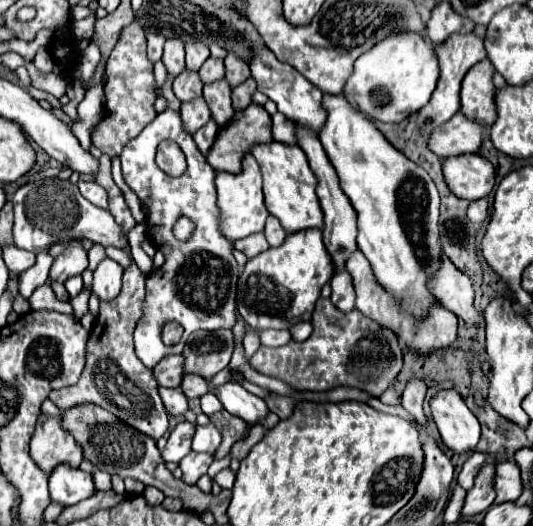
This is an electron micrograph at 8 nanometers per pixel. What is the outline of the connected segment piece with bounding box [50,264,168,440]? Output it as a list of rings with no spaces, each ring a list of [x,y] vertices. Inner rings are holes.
[[[132,264],[124,272],[124,284],[118,298],[114,298],[114,302],[100,302],[100,314],[94,320],[94,326],[86,344],[86,366],[82,370],[80,380],[74,386],[52,390],[50,400],[60,410],[66,410],[70,406],[84,404],[84,402],[98,404],[110,410],[122,422],[158,440],[168,430],[168,414],[158,396],[158,382],[154,380],[152,370],[148,370],[138,360],[132,344],[132,332],[136,328],[136,322],[142,316],[142,300],[146,296],[144,278],[146,276],[138,270],[138,266]]]

